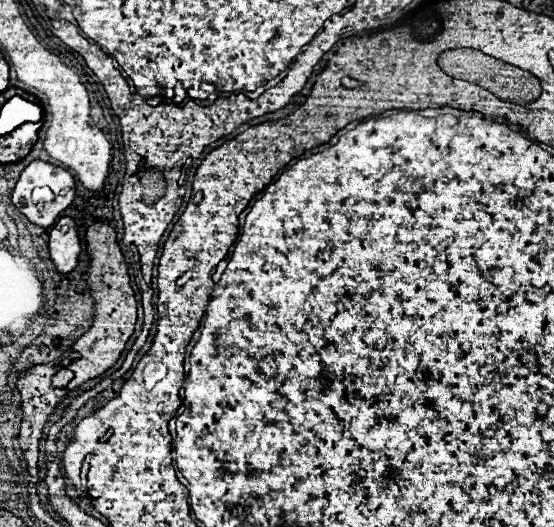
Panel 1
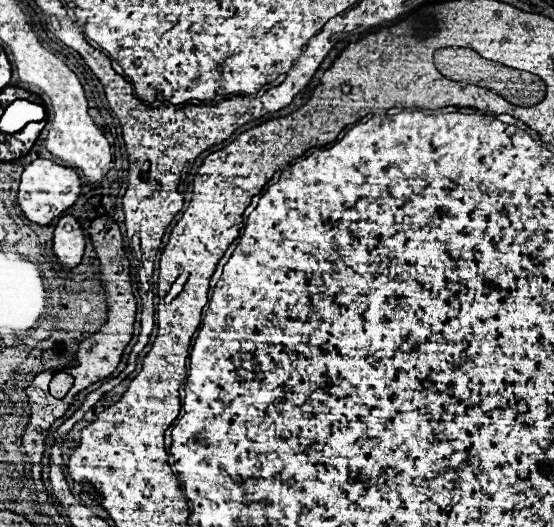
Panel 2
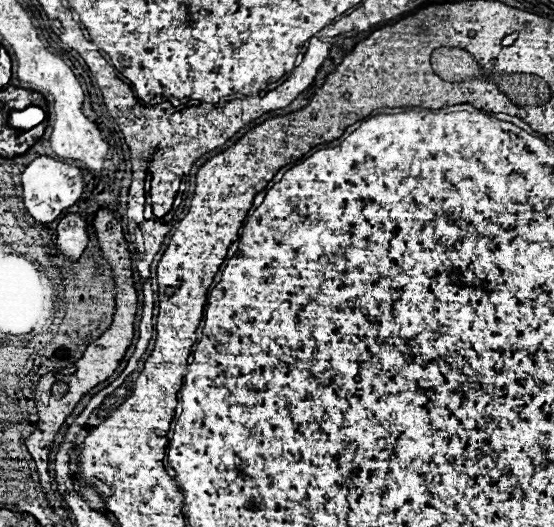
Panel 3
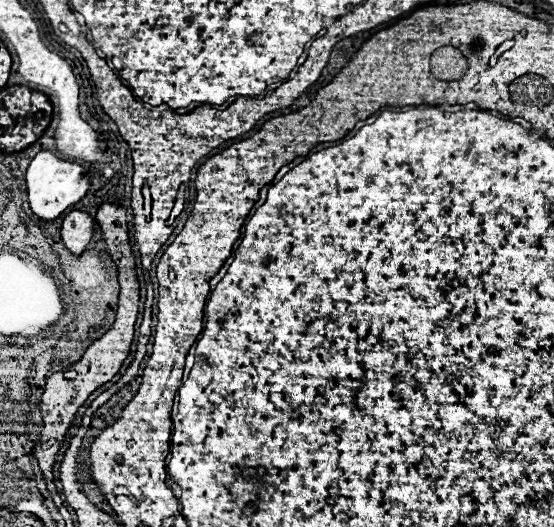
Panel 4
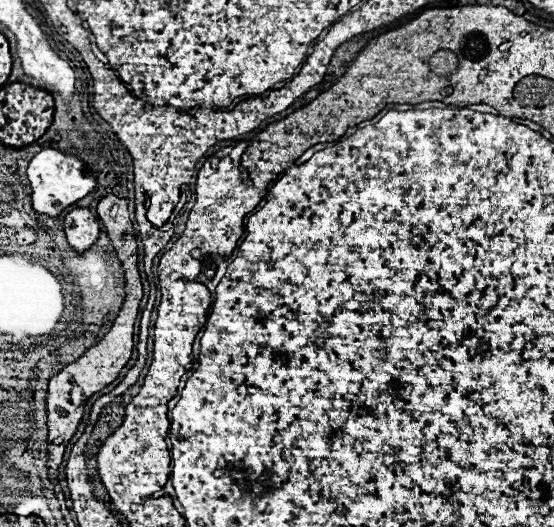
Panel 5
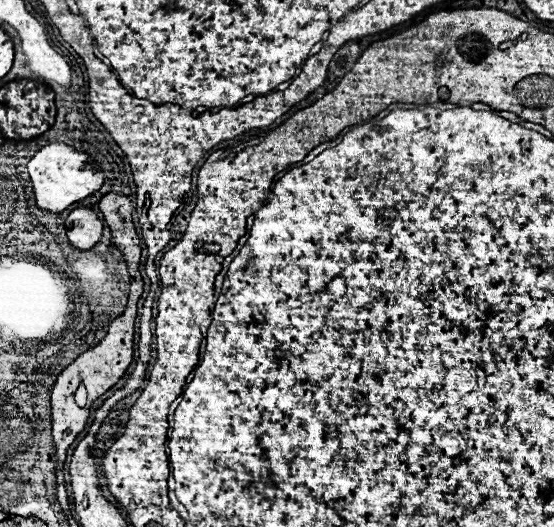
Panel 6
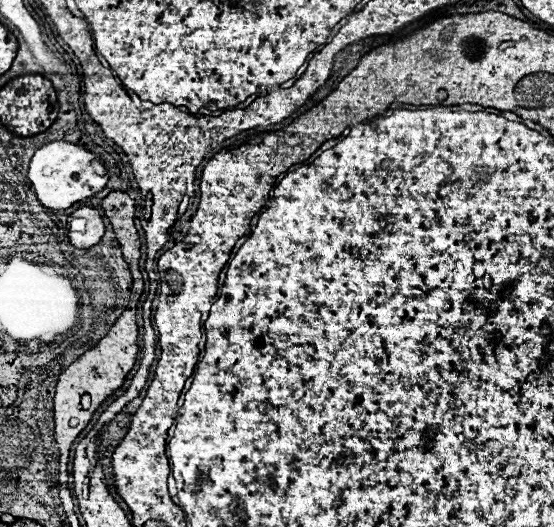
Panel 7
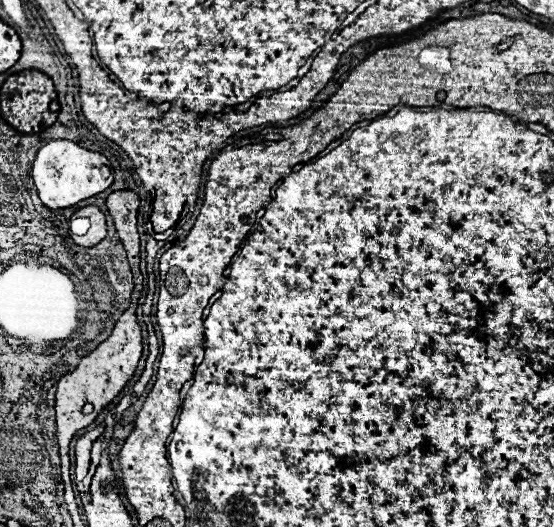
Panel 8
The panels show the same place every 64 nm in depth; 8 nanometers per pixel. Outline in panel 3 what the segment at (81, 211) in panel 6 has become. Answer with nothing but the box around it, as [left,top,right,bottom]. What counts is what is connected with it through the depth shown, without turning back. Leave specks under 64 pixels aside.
[56,214,88,262]

